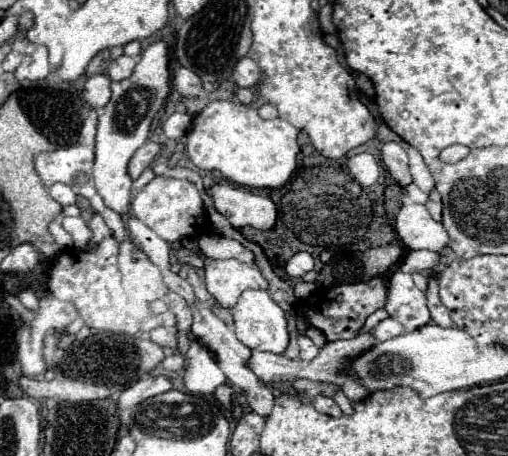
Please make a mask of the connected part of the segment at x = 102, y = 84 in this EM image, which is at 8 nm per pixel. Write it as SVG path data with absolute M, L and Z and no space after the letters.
M92 75L84 85L84 99L92 107L104 107L110 101L110 79L106 75Z

